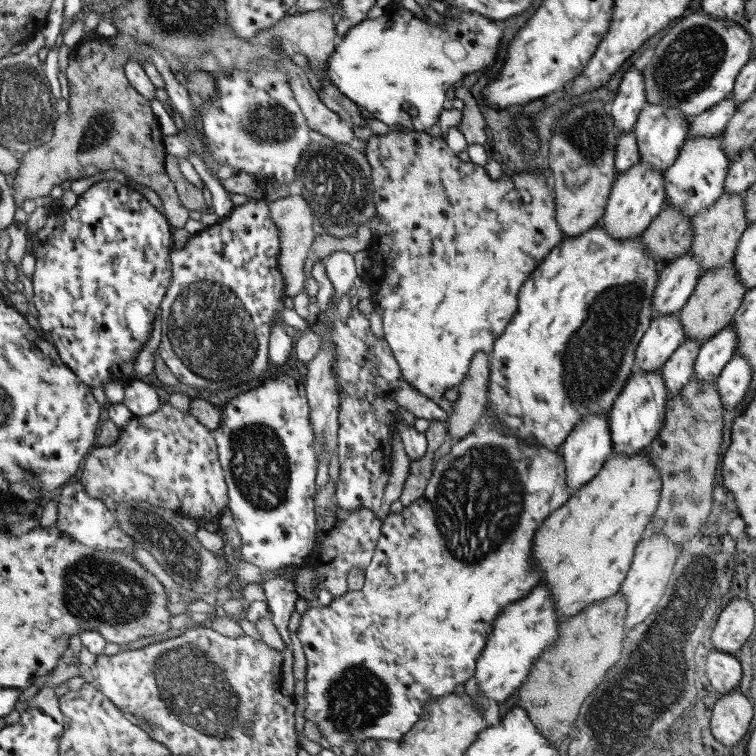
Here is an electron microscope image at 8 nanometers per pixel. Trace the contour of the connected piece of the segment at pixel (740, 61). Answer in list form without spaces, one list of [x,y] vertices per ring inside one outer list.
[[[700,8],[692,11],[657,42],[649,62],[642,68],[643,92],[649,105],[679,110],[687,120],[705,113],[705,110],[721,103],[732,91],[732,86],[741,67],[750,59],[751,39],[738,25],[730,20],[717,20],[707,16]]]

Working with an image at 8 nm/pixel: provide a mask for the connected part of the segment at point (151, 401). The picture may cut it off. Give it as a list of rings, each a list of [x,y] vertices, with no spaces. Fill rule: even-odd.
[[[136,378],[126,382],[124,391],[122,403],[134,416],[145,416],[155,412],[159,408],[163,395]]]

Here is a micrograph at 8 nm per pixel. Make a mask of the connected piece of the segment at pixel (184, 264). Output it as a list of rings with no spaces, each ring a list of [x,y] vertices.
[[[262,197],[255,201],[247,201],[245,204],[233,206],[230,212],[216,223],[204,227],[203,230],[191,235],[185,242],[183,248],[174,248],[170,252],[171,282],[167,287],[163,300],[160,302],[161,315],[160,341],[156,353],[163,359],[165,366],[176,376],[176,379],[191,388],[201,388],[201,390],[221,390],[251,382],[251,380],[263,380],[270,371],[267,366],[268,358],[268,336],[271,327],[276,322],[276,312],[284,310],[284,282],[278,269],[279,240],[278,232],[268,213],[268,204]]]

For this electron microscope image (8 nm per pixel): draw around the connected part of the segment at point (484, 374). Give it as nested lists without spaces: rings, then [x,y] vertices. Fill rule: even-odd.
[[[474,352],[467,374],[457,386],[457,399],[453,401],[451,415],[445,422],[447,435],[452,442],[471,433],[484,416],[489,374],[488,359],[484,352]]]

